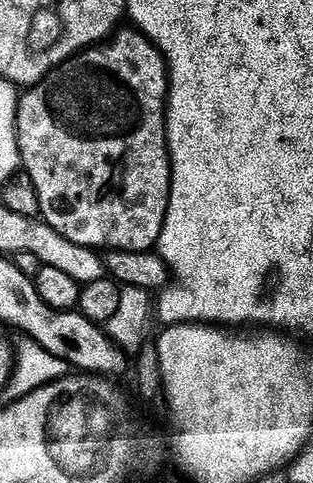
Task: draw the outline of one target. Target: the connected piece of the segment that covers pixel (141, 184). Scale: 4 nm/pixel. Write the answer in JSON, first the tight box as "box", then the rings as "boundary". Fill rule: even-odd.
{"box":[16,27,172,253],"boundary":[[[127,27],[128,29],[121,28],[118,37],[113,36],[113,41],[105,40],[103,43],[95,44],[83,51],[77,52],[76,57],[72,61],[65,63],[61,69],[56,69],[44,82],[41,83],[37,89],[32,89],[28,94],[21,96],[18,101],[18,108],[16,111],[16,139],[20,146],[20,160],[22,162],[23,172],[28,172],[27,180],[30,182],[33,189],[36,190],[36,198],[40,204],[39,216],[51,227],[54,231],[58,231],[58,235],[62,235],[66,239],[70,239],[70,243],[81,245],[87,249],[95,251],[111,251],[113,249],[121,249],[122,251],[134,251],[135,253],[146,253],[155,250],[160,243],[160,232],[164,226],[164,215],[168,211],[168,196],[172,190],[172,161],[168,158],[168,131],[166,128],[166,106],[168,103],[168,67],[164,64],[164,56],[161,55],[159,49],[144,36],[143,33],[137,31],[135,28]]]}

